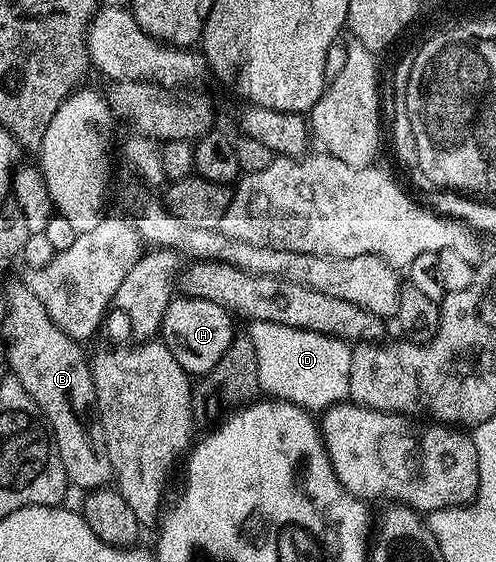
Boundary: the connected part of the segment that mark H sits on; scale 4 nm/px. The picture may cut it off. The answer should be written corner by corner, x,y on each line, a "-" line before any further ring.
175,296
164,311
164,319
160,330
160,340
166,344
168,351
191,375
205,375
220,363
220,355
228,351
228,343
236,335
235,318
230,316
224,307
216,307
216,303
208,303
208,299

